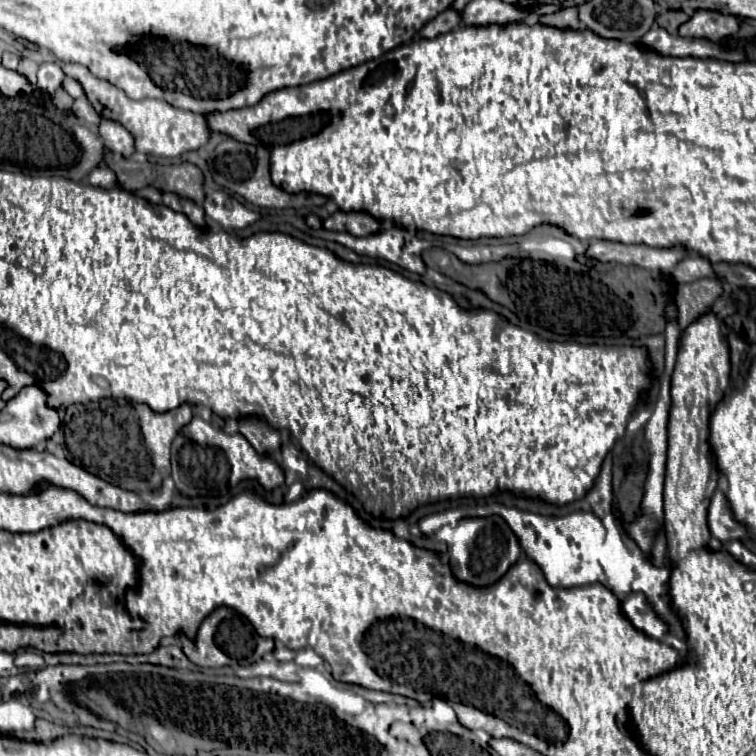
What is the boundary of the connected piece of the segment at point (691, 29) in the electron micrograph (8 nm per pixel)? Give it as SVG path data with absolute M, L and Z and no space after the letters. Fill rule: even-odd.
M697 11L689 21L679 27L681 37L709 37L709 41L725 41L735 35L739 23L733 15L723 15L717 11Z

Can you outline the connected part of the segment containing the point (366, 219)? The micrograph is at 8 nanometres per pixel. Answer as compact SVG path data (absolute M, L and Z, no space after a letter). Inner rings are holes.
M333 213L327 221L323 221L323 227L329 231L347 231L357 237L365 237L369 233L379 231L379 221L369 217L367 213Z

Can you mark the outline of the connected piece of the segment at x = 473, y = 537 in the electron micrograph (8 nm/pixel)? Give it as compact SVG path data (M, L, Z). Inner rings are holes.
M467 517L457 523L455 537L449 543L449 553L449 563L457 579L475 587L487 587L501 579L503 573L521 557L521 545L503 517Z

